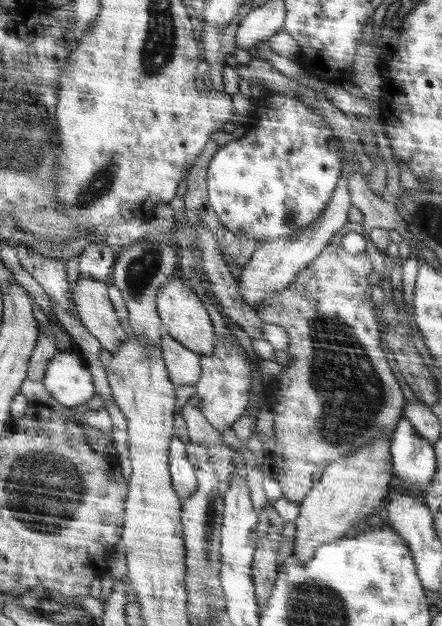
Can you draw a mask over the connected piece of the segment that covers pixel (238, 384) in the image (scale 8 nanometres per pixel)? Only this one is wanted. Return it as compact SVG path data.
M227 317L228 336L222 341L218 341L215 354L209 356L203 355L200 359L200 367L202 370L200 379L197 381L195 388L198 396L199 407L202 415L207 419L207 422L222 433L225 428L236 424L236 420L240 420L240 416L248 408L249 388L252 388L254 374L251 374L251 360L247 356L247 352L243 346L237 341L237 336L229 327Z

